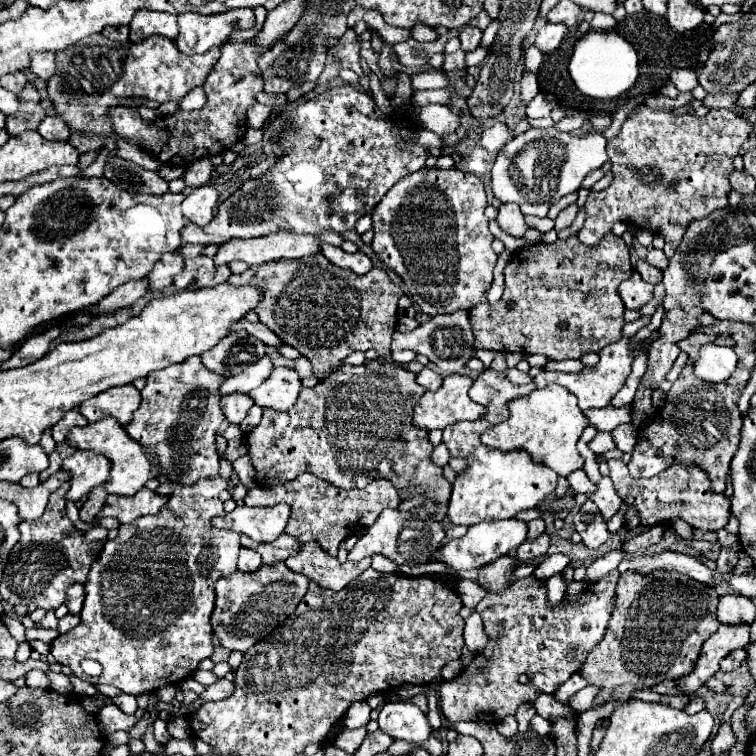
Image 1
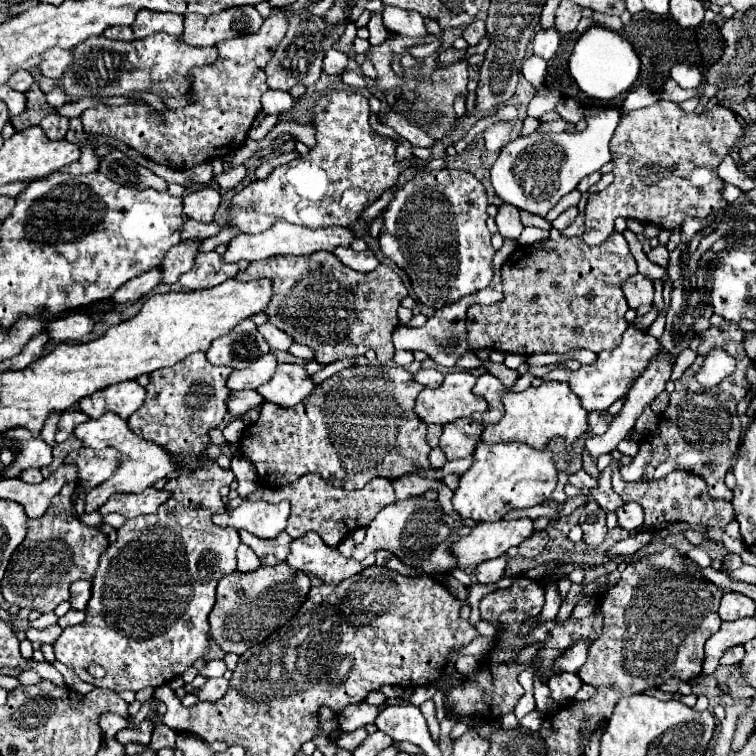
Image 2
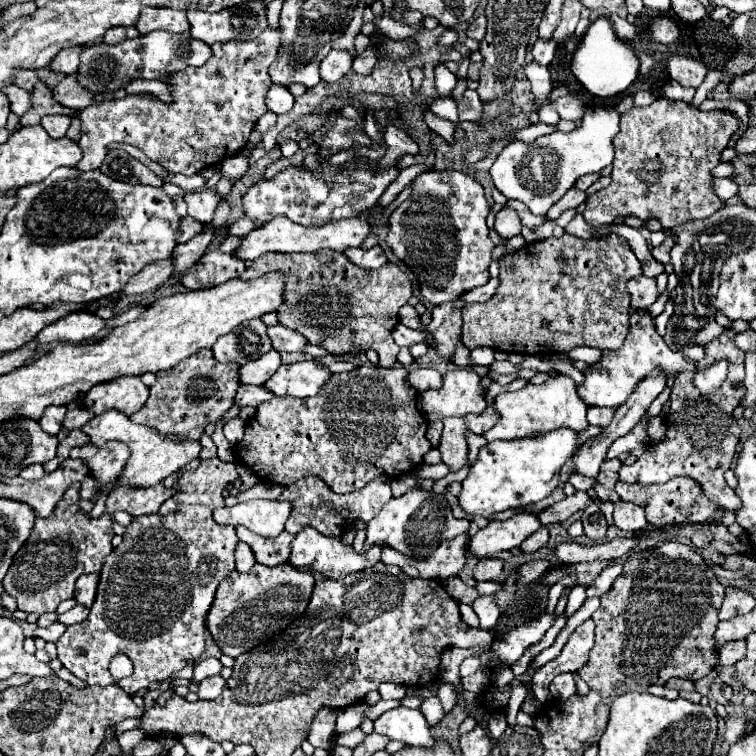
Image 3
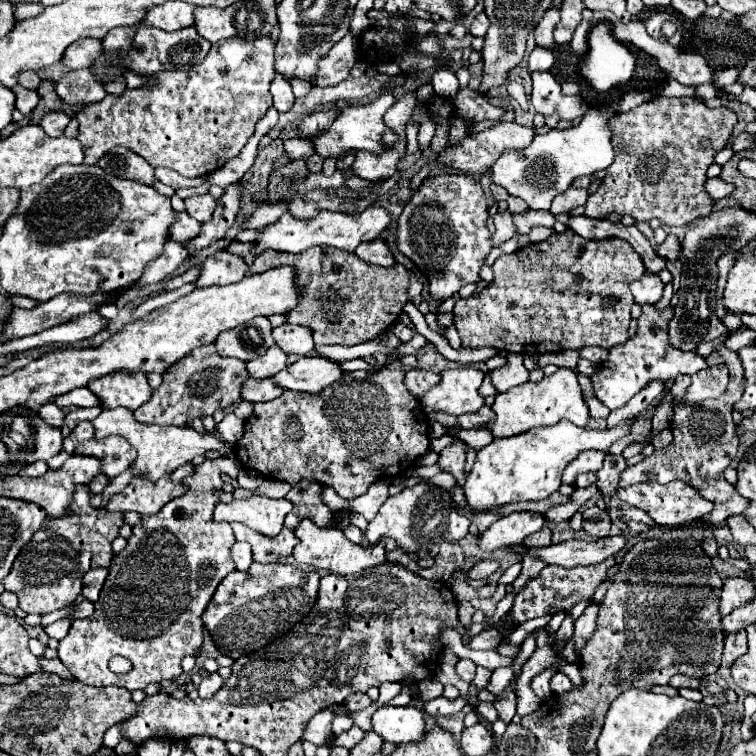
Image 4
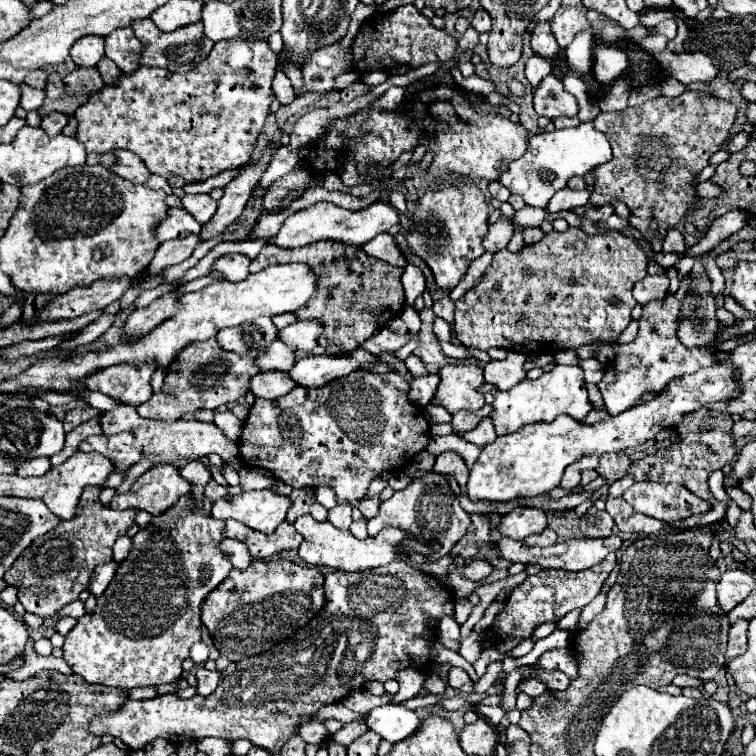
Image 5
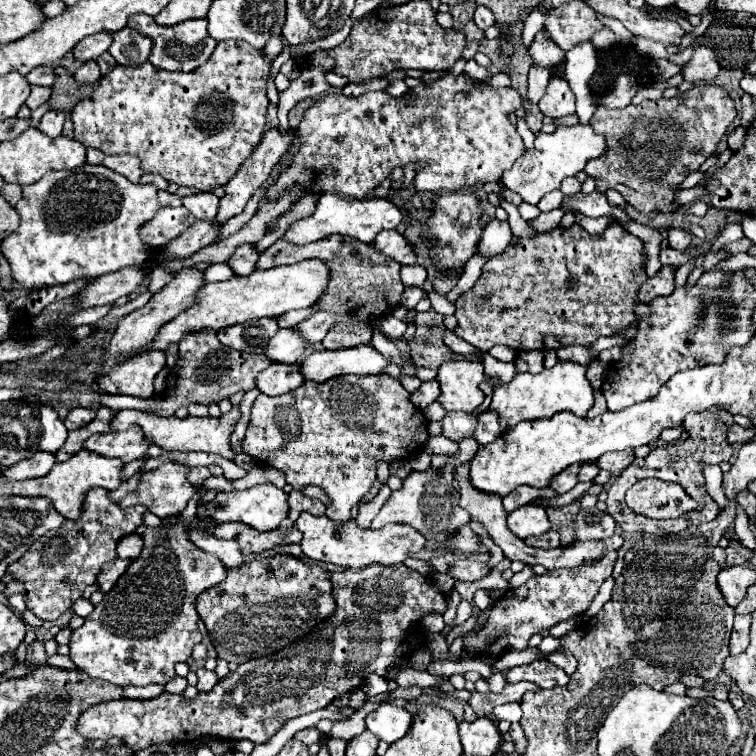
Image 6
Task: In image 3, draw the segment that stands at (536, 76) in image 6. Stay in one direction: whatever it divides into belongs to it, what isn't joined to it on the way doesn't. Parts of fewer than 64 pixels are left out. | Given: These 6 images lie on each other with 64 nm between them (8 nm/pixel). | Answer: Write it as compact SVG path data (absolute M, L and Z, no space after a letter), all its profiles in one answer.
M538 38L532 46L532 56L542 66L548 66L552 62L554 52L556 52L556 40L554 38L550 38L550 40L540 40Z

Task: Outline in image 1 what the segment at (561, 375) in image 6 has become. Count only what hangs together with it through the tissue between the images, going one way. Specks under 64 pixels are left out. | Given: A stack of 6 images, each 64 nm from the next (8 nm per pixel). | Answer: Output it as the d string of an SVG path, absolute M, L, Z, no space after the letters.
M548 384L542 390L534 390L524 398L516 398L508 404L510 418L482 434L482 444L498 450L526 450L534 462L546 464L558 476L568 476L570 472L584 466L582 456L576 450L576 442L580 440L588 420L576 404L576 396L568 392L564 386Z

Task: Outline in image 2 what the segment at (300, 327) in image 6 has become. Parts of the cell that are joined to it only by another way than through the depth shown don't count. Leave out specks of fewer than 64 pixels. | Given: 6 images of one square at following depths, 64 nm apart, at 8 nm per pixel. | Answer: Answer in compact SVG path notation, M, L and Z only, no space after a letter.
M268 322L266 324L260 324L258 328L260 328L260 334L268 340L268 344L270 344L272 350L288 350L294 344L294 340L290 340L282 330L274 328Z

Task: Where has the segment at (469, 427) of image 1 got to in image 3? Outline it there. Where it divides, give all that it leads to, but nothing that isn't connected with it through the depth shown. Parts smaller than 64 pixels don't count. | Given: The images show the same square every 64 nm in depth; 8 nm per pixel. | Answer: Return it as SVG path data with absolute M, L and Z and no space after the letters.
M446 418L444 432L438 444L442 452L442 462L448 464L452 470L460 470L468 458L468 444L466 444L466 422L464 418Z

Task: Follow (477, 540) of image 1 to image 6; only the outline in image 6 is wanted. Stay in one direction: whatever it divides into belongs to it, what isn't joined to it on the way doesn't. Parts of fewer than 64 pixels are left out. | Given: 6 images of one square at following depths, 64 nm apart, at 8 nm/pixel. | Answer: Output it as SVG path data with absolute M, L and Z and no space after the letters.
M526 504L510 512L508 516L508 530L514 532L518 538L528 538L528 536L540 536L550 530L550 522L546 516L546 510L542 506Z

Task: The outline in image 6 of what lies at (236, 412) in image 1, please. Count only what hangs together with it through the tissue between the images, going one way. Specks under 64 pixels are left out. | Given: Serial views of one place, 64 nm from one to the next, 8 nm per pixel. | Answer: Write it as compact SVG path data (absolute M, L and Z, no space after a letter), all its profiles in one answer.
M270 364L260 376L256 376L256 388L266 396L280 396L296 390L304 378L298 364Z

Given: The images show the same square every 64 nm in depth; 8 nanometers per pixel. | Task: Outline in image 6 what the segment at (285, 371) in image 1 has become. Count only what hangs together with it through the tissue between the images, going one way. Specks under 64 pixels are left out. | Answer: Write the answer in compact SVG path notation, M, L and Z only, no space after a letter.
M360 344L346 350L312 352L300 362L300 372L304 380L320 384L344 374L380 374L386 364L388 360L376 348Z

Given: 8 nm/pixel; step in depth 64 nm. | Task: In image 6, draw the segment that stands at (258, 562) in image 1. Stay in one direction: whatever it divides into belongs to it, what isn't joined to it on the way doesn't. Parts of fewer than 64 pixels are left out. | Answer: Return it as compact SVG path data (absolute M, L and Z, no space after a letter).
M192 530L190 538L204 552L216 554L228 568L240 568L244 562L244 554L240 552L240 546L236 546L236 540L220 540L208 534L204 536L204 532L200 530Z

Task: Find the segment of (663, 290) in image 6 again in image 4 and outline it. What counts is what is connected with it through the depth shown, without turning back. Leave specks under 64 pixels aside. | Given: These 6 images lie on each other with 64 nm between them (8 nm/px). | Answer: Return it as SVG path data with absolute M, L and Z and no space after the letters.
M644 274L642 278L638 278L636 282L630 284L630 290L634 294L636 304L640 304L640 306L656 304L662 298L664 284L660 282L660 278L656 274Z

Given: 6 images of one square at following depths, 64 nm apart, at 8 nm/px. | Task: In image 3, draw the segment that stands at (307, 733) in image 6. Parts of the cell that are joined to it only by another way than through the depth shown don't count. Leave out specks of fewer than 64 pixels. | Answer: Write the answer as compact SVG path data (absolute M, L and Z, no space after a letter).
M322 708L314 722L312 722L312 730L308 734L308 742L314 748L324 748L324 750L332 750L332 734L334 734L334 726L336 726L336 710L332 708Z

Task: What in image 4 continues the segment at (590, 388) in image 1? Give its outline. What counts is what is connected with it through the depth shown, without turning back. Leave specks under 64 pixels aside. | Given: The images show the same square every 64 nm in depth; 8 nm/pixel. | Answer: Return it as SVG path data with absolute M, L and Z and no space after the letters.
M642 306L642 316L638 318L638 328L634 338L626 340L626 344L614 346L608 350L608 360L598 364L596 372L590 376L592 394L610 410L622 408L640 388L650 384L652 380L670 380L682 374L696 374L706 368L704 358L696 352L682 352L668 344L668 324L672 320L672 308L658 312L654 306Z

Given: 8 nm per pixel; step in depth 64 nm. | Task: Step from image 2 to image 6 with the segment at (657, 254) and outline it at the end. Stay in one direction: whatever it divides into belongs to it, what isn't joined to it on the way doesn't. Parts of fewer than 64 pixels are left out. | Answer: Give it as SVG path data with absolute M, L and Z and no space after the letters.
M668 228L668 248L686 250L690 246L692 236L682 228Z

